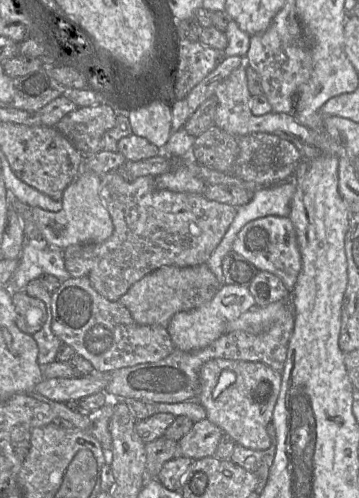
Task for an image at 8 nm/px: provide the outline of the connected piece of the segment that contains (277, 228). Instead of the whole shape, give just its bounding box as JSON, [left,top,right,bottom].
[232,215,302,291]

